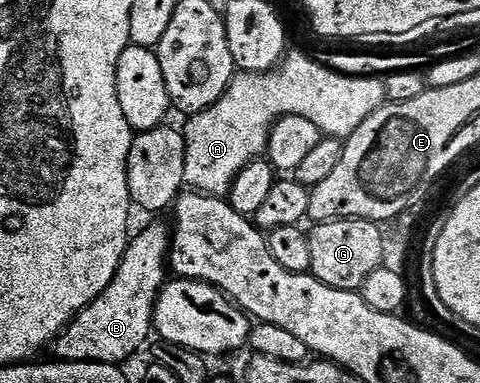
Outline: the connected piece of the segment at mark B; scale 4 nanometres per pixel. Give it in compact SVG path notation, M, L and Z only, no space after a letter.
M159 219L152 220L155 221L152 225L147 225L139 234L132 236L127 243L127 249L123 253L123 258L121 263L117 267L117 275L113 275L113 283L109 283L109 287L105 287L105 291L101 291L101 295L97 295L97 299L93 299L93 303L88 305L78 313L73 320L71 320L70 325L59 334L57 340L54 342L53 350L55 349L54 356L61 361L92 361L93 363L105 363L106 365L118 365L122 366L123 361L127 361L143 344L147 341L147 336L152 336L153 333L153 322L155 319L155 301L159 298L159 292L163 289L165 282L169 277L169 254L171 252L171 234L172 230L167 229L165 226L159 222Z

